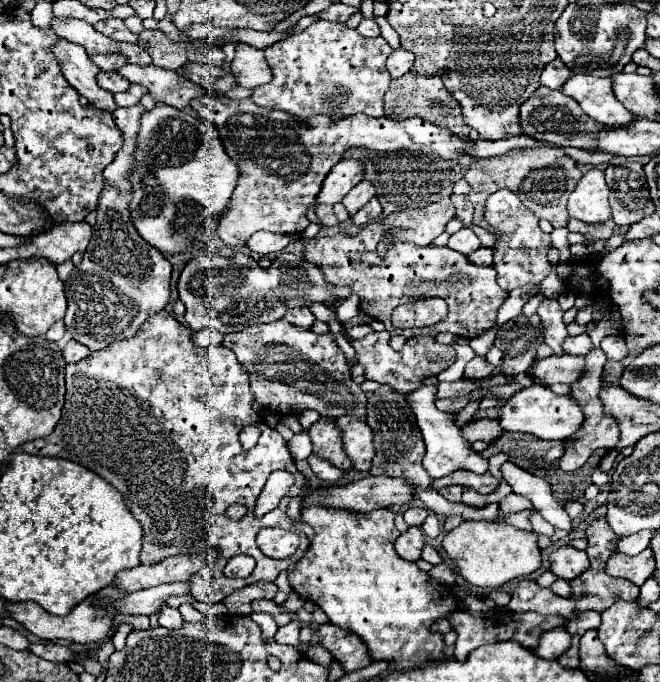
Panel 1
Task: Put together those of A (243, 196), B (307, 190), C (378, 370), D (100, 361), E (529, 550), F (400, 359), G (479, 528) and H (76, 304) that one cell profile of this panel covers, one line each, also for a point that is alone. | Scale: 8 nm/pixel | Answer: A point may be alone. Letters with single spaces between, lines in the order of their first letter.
A B
C F
D
E G
H

